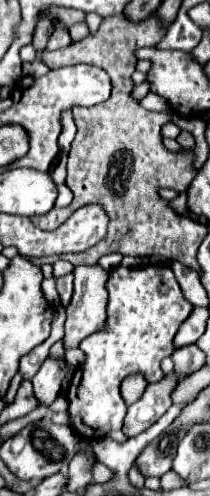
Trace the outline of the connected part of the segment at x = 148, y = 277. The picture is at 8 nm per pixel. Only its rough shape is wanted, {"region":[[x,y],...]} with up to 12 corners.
{"region":[[169,266],[109,272],[109,328],[81,342],[69,426],[121,430],[125,376],[161,360],[193,310]]}

